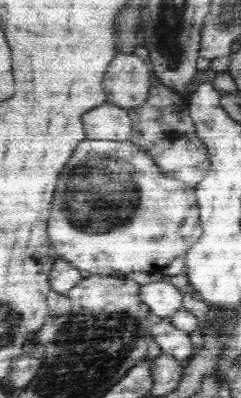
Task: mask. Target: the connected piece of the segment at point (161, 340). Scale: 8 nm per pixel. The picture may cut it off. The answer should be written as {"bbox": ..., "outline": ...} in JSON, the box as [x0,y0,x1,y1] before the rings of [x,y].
{"bbox":[148,319,198,365],"outline":[[[165,319],[151,321],[148,332],[153,335],[153,340],[161,347],[161,353],[175,357],[184,365],[191,356],[198,354],[189,339],[189,333],[175,328]]]}

